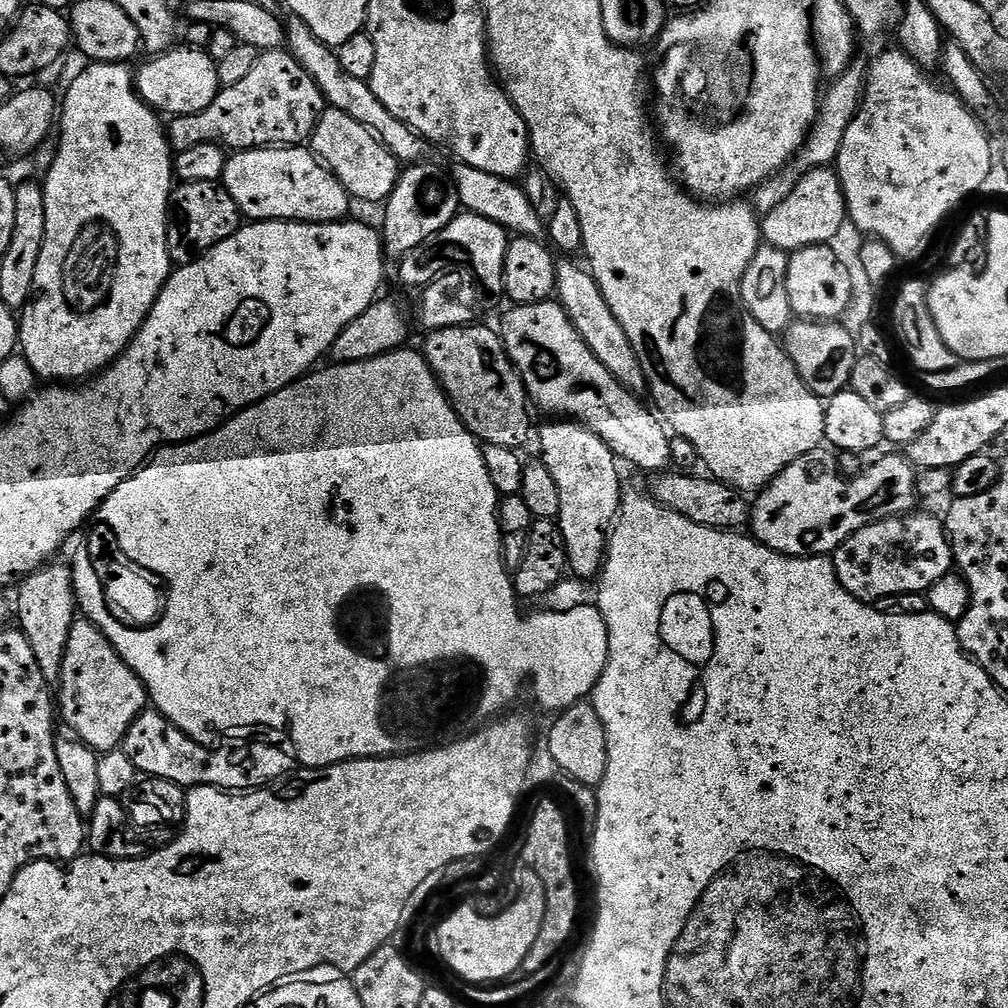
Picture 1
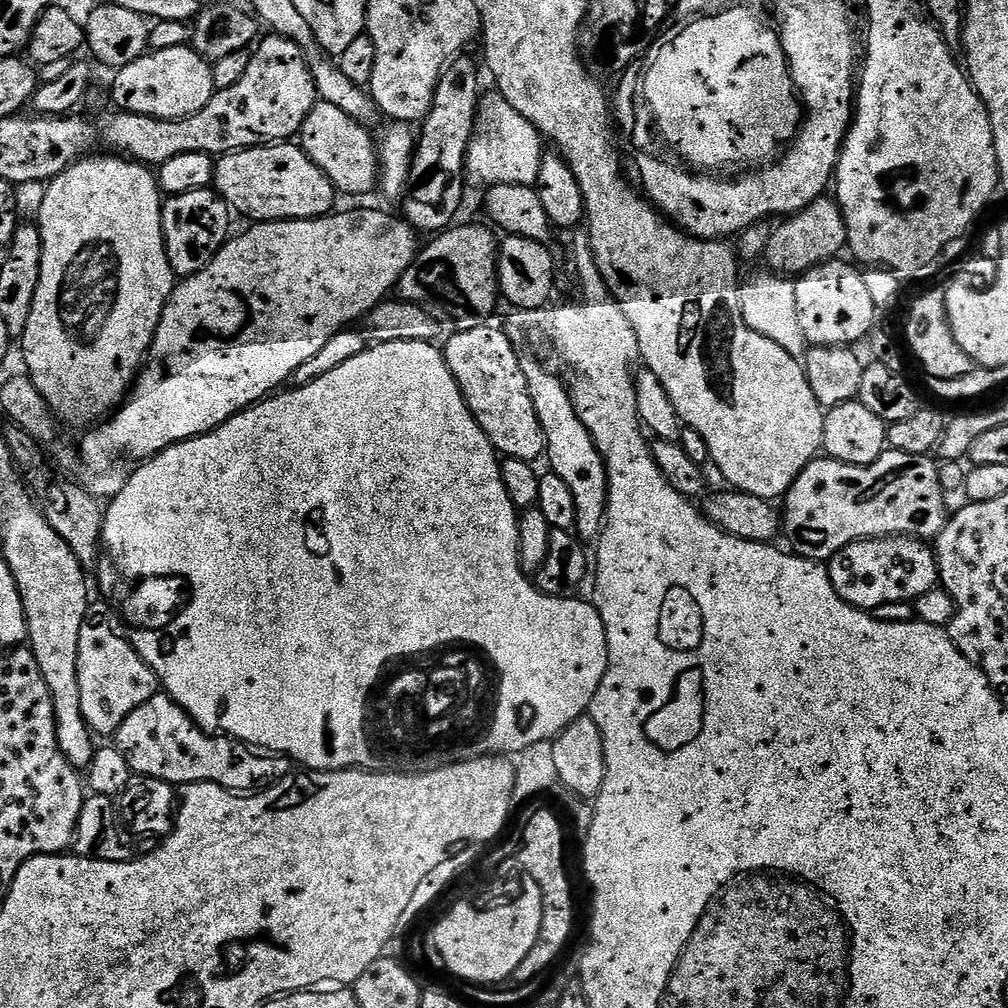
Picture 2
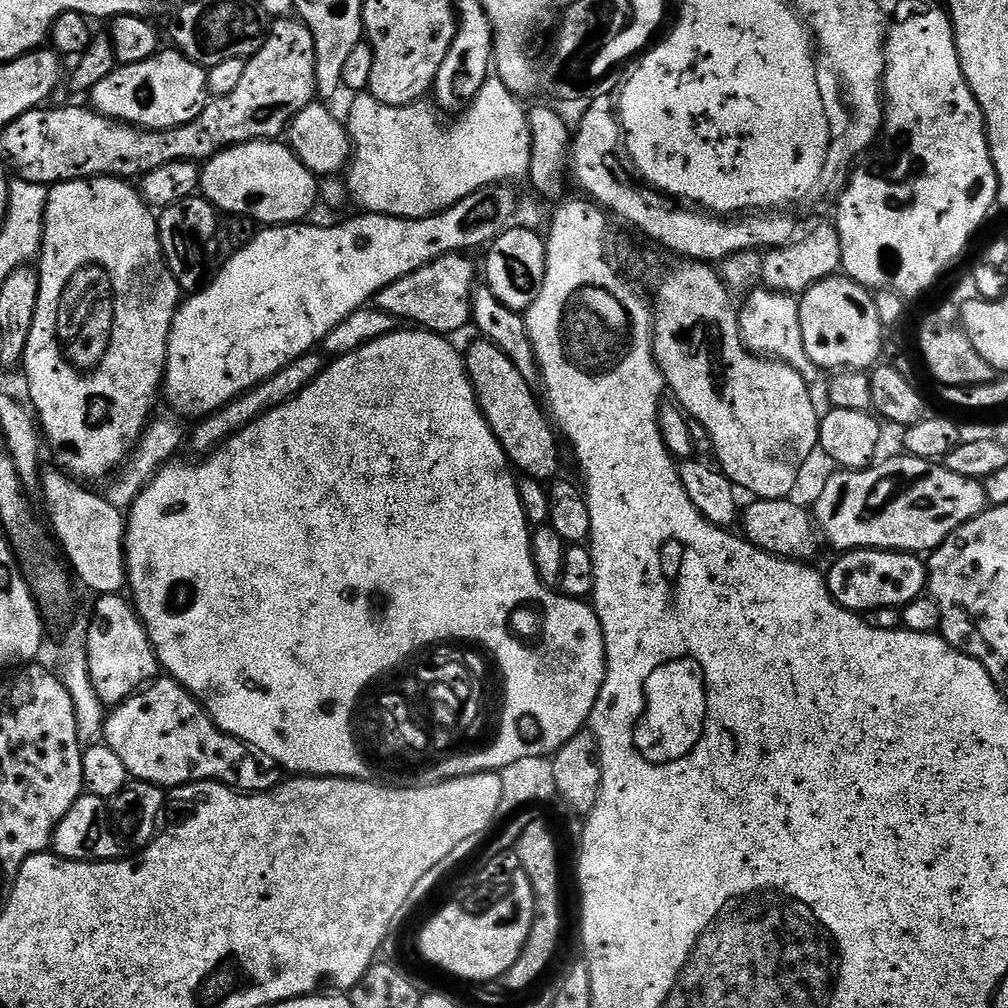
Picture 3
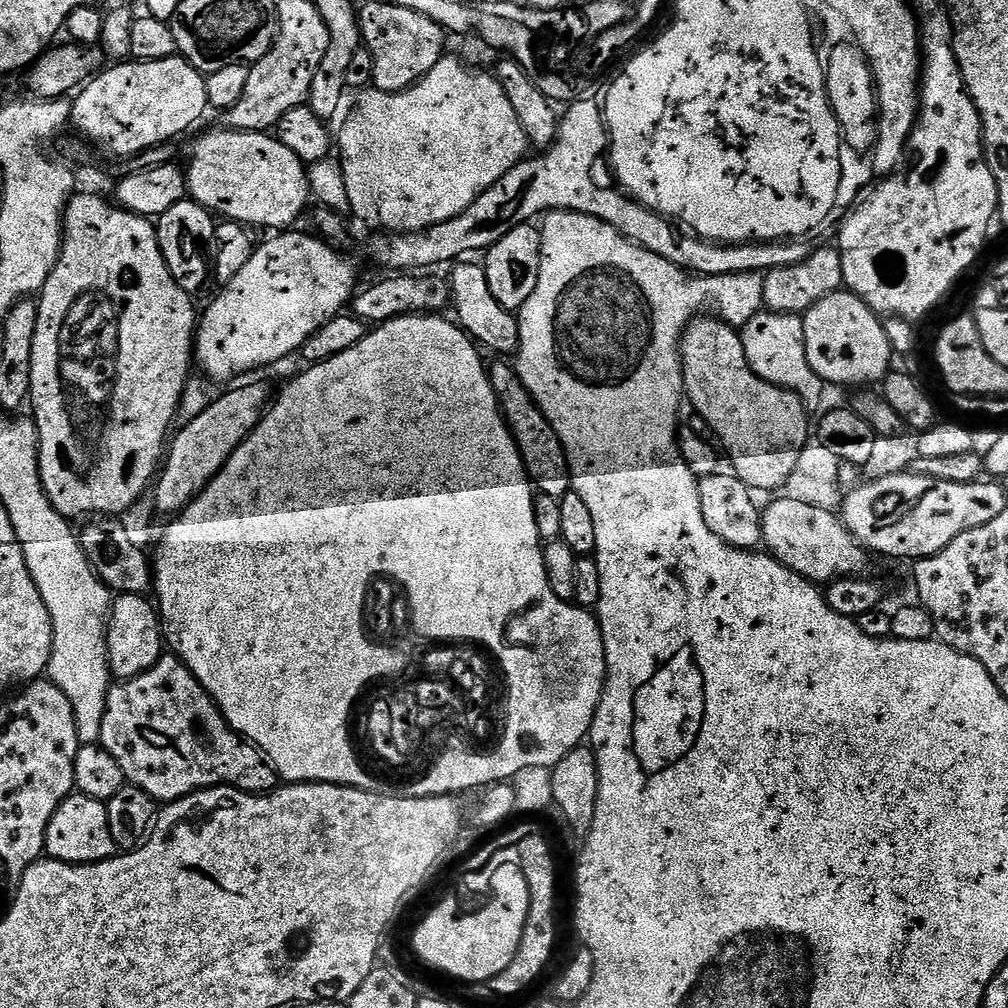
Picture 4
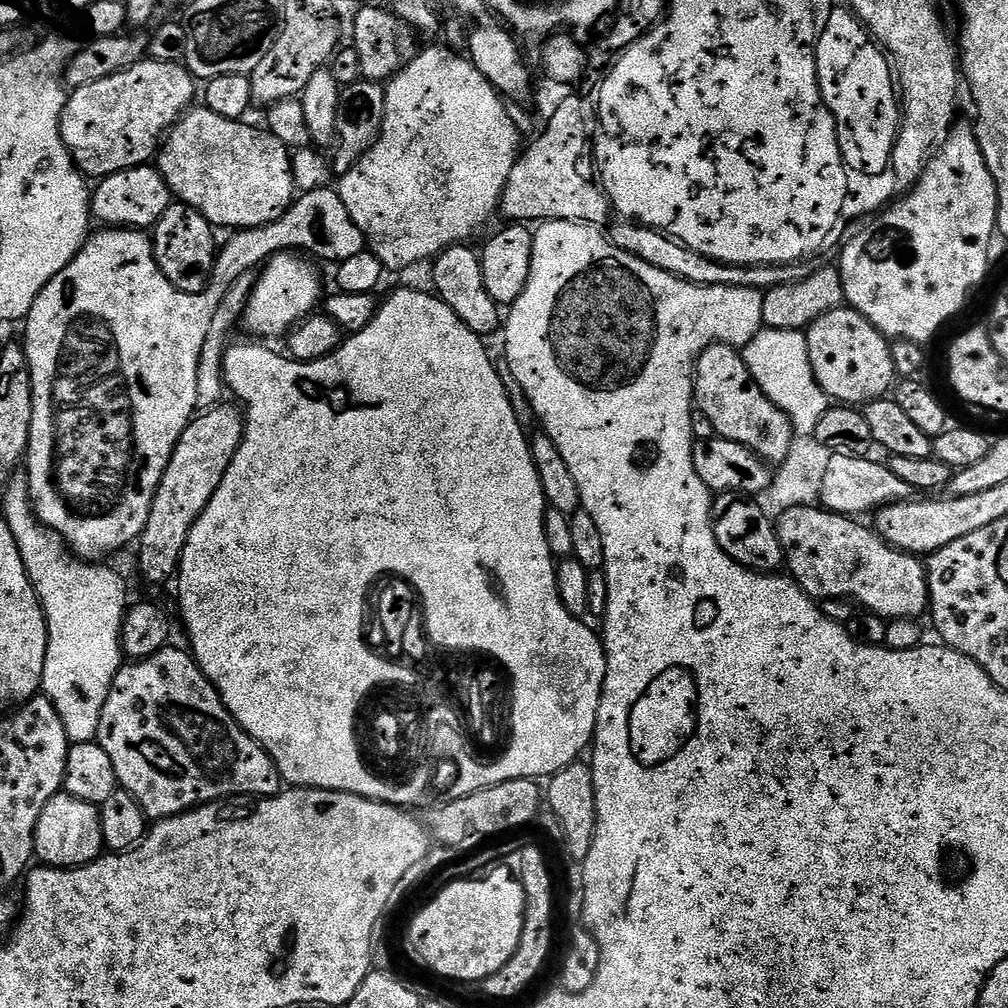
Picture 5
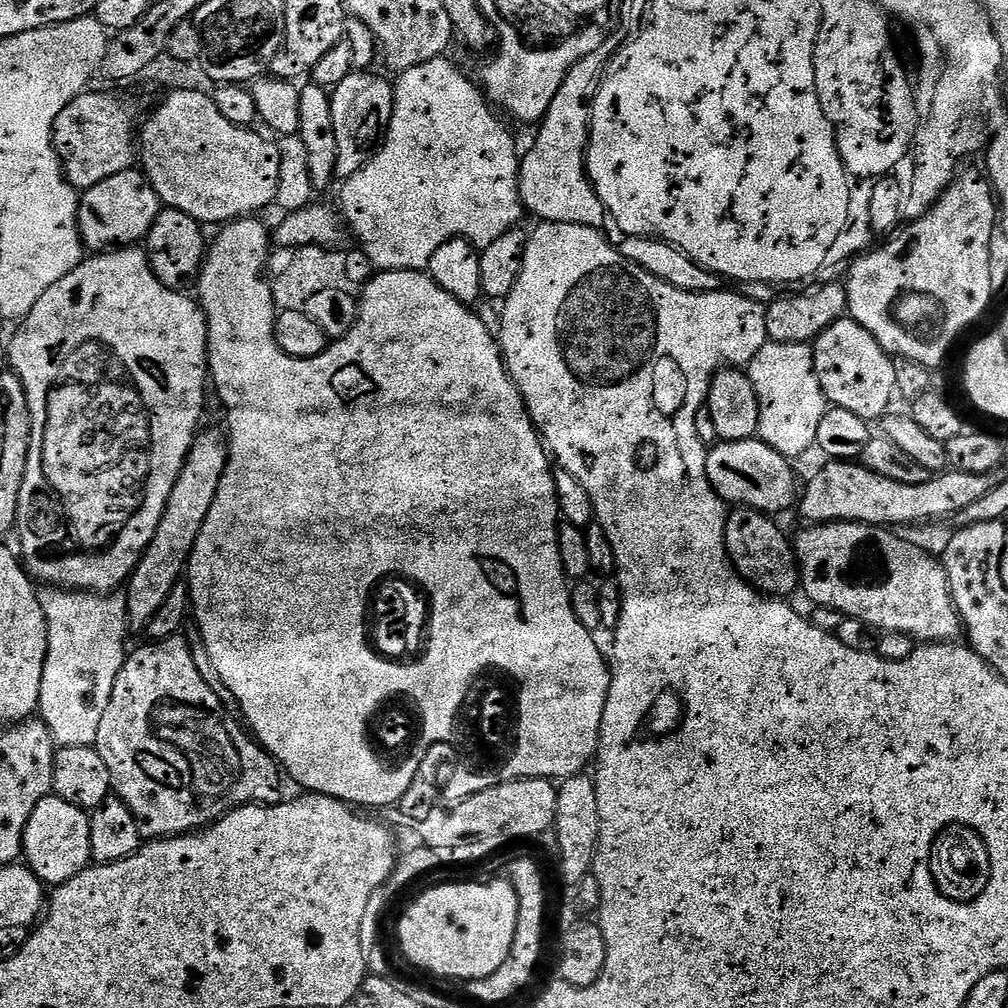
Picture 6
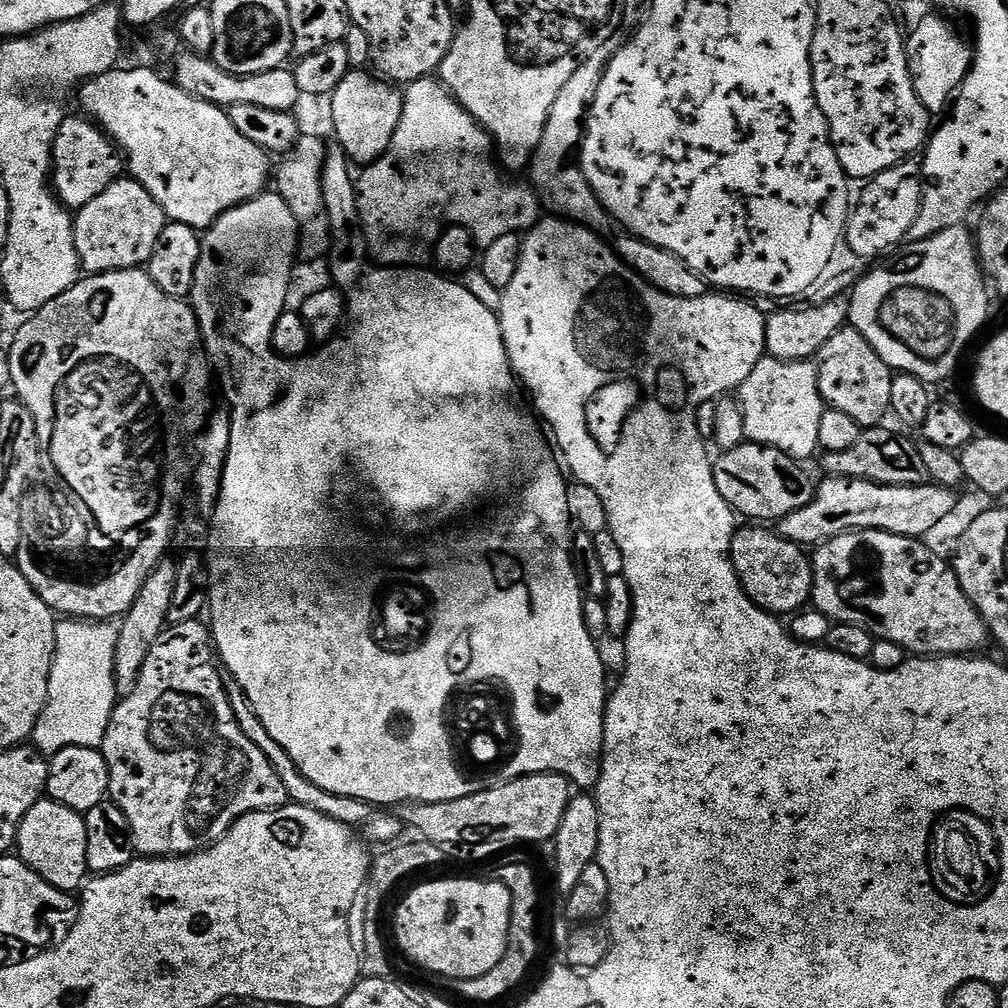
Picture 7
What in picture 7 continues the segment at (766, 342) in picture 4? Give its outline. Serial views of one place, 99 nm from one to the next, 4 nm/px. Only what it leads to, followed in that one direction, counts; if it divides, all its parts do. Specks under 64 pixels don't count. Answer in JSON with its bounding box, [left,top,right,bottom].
[738,356,826,462]

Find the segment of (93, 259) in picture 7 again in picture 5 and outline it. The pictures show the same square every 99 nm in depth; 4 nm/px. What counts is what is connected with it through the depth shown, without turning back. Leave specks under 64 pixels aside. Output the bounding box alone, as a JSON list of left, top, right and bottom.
[92,163,174,230]

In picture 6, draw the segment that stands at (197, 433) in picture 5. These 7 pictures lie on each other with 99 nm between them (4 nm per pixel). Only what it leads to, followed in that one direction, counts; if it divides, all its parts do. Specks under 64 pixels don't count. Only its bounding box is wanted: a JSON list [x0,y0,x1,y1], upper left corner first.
[126,431,230,629]

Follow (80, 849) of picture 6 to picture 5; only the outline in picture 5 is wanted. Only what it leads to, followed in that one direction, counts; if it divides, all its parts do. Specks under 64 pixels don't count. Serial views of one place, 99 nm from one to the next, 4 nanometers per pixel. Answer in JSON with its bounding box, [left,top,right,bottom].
[35,794,105,868]

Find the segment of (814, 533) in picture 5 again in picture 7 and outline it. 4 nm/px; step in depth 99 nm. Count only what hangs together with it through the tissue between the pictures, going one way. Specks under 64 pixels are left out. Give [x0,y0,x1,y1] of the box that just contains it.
[811,530,990,658]

